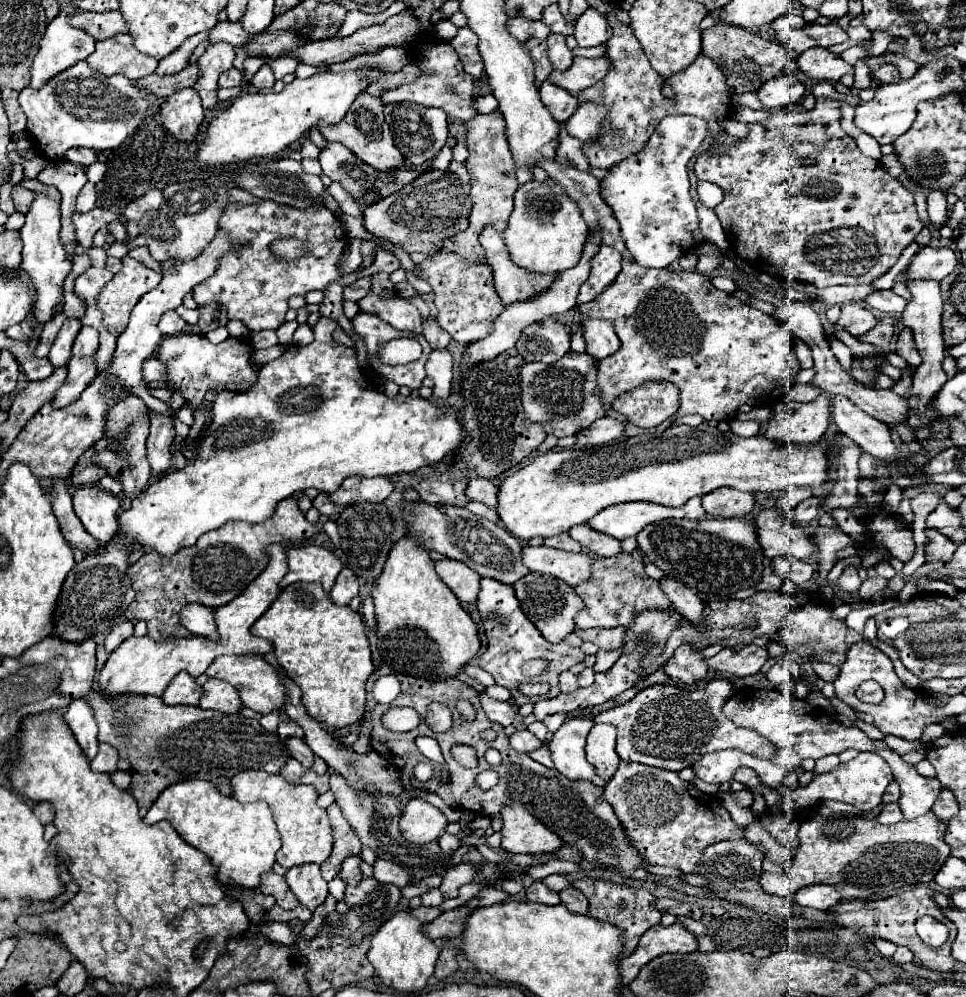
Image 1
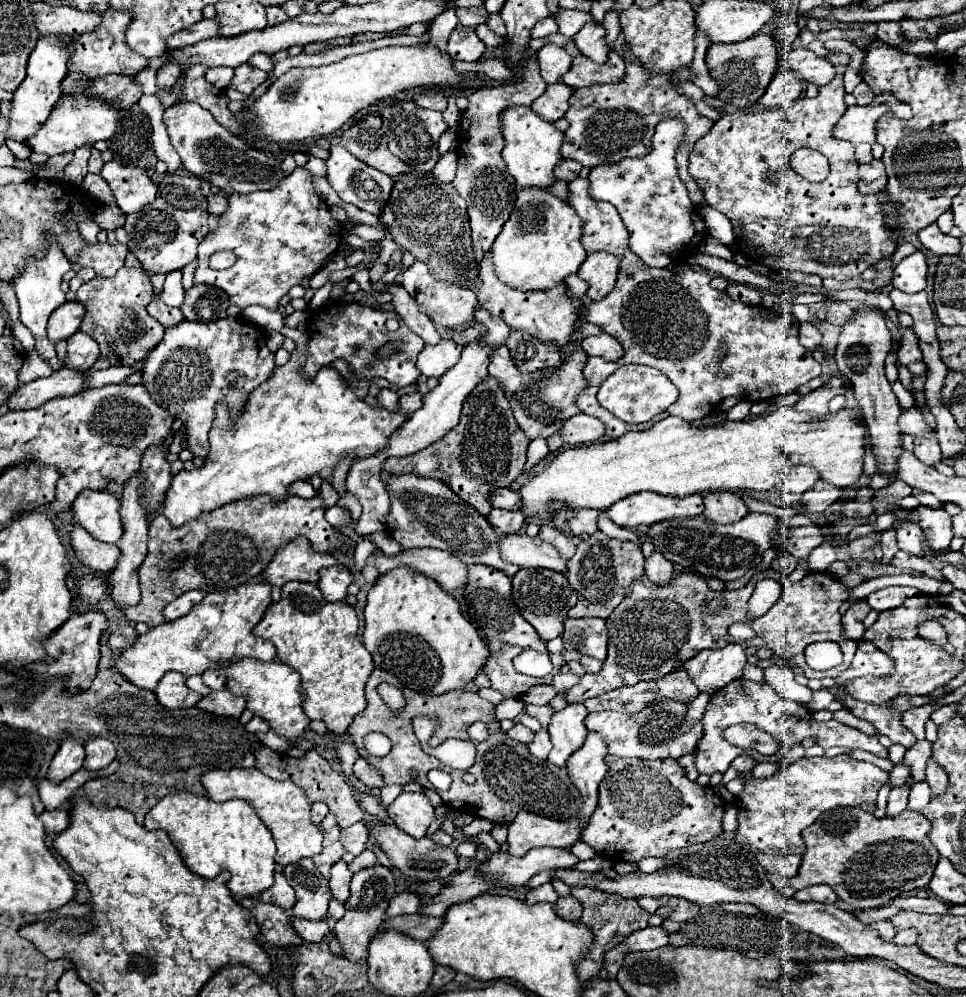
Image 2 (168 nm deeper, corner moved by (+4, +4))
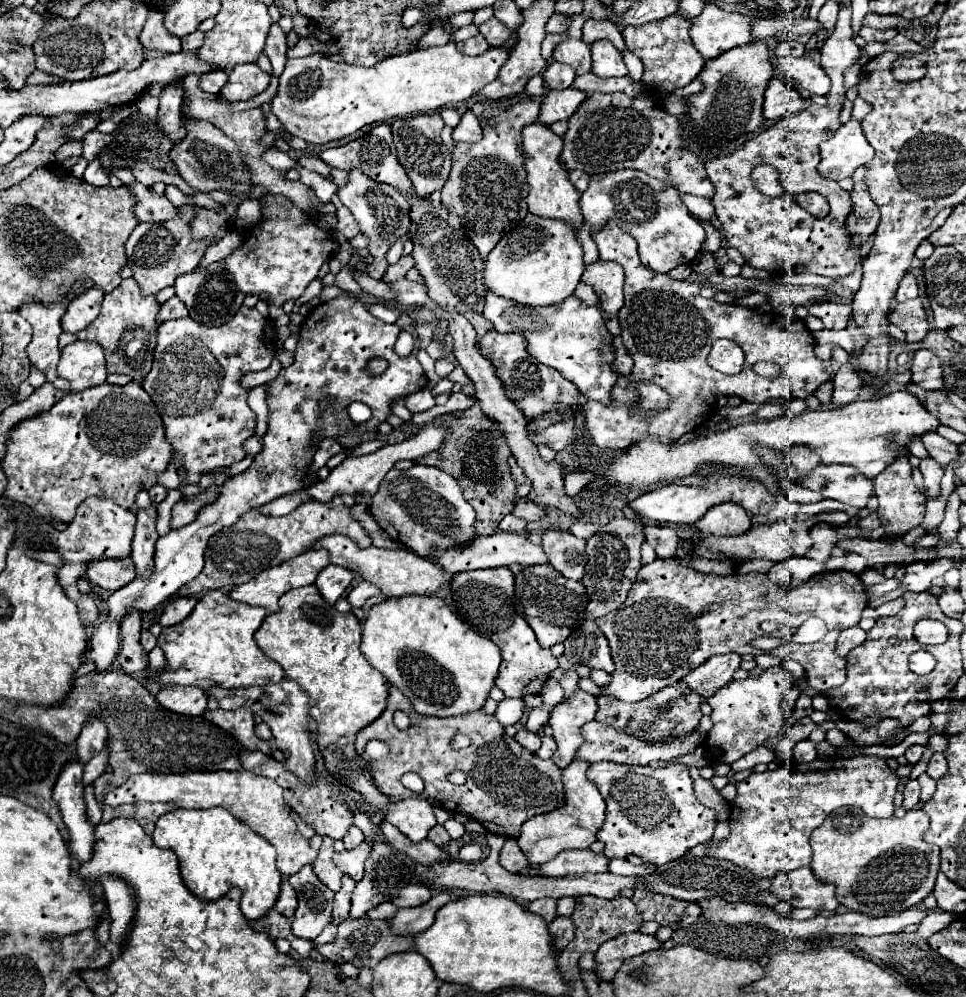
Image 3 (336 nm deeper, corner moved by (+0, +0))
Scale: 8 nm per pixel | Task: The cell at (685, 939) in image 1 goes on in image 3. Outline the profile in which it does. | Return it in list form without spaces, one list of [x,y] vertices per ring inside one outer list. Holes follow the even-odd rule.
[[[640,931],[618,935],[616,939],[604,941],[598,947],[598,951],[594,953],[594,959],[596,959],[594,973],[602,981],[612,981],[612,977],[620,969],[622,961],[626,961],[634,955],[654,951],[654,949],[660,949],[660,941],[654,935],[644,935]]]

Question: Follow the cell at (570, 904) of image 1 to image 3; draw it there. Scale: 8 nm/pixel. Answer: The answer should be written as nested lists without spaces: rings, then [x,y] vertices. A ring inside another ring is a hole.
[[[556,917],[550,925],[548,931],[554,939],[554,951],[562,951],[574,937],[574,923],[570,917]]]

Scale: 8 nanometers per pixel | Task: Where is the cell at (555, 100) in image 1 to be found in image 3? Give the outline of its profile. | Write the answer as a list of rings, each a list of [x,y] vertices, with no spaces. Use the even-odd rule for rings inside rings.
[[[564,89],[564,91],[548,91],[548,95],[542,101],[540,107],[540,123],[552,125],[554,121],[568,119],[576,113],[578,105],[586,99],[588,95],[582,93],[580,89]]]

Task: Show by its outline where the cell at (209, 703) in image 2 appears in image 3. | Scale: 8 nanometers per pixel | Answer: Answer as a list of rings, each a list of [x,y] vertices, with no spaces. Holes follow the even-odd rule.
[[[216,709],[216,711],[206,711],[204,717],[208,721],[214,721],[214,725],[218,725],[220,729],[226,729],[230,735],[234,735],[246,749],[250,751],[262,751],[266,755],[270,755],[270,747],[266,741],[258,739],[254,735],[254,714],[251,709],[236,709],[236,711],[224,711],[224,709]]]

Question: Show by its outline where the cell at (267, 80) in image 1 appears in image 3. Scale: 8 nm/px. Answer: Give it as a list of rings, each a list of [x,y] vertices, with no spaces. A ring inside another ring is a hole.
[[[246,63],[246,65],[236,65],[228,73],[228,83],[222,87],[220,95],[226,101],[246,101],[252,99],[254,95],[266,91],[270,85],[270,75],[260,71],[258,65]]]

